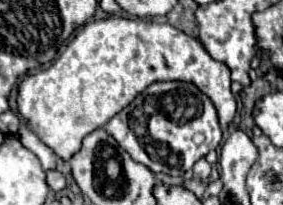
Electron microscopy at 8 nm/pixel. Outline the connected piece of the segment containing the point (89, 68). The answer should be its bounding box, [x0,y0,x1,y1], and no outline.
[16,17,236,161]

